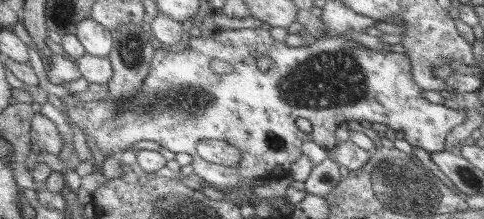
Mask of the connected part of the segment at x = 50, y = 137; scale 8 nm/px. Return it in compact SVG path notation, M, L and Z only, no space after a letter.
M41 112L37 113L33 125L33 150L36 155L42 151L60 155L64 151L64 145L66 143L58 125Z

